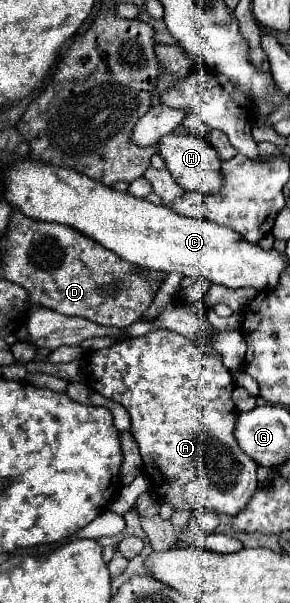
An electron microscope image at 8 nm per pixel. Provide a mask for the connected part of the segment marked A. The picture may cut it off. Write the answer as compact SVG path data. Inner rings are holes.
M156 330L156 332L150 332L142 338L128 338L124 340L124 344L114 344L110 348L104 348L104 350L96 350L96 352L90 352L86 354L86 362L90 366L90 388L96 390L98 394L114 400L114 402L120 402L128 414L130 414L130 420L132 420L132 436L138 444L138 448L142 450L142 458L144 458L144 474L152 480L152 492L164 500L168 500L170 504L174 504L176 510L216 510L216 512L222 512L222 514L230 514L230 516L236 516L246 504L248 500L254 496L254 492L258 490L258 482L256 482L256 462L252 462L252 458L248 458L238 446L236 446L236 440L232 436L234 432L234 422L236 422L236 406L232 402L232 390L234 390L234 380L228 372L228 368L224 368L222 364L222 358L212 350L212 352L204 352L204 348L196 348L196 344L192 344L190 338L178 334L178 332L170 332L170 330Z

